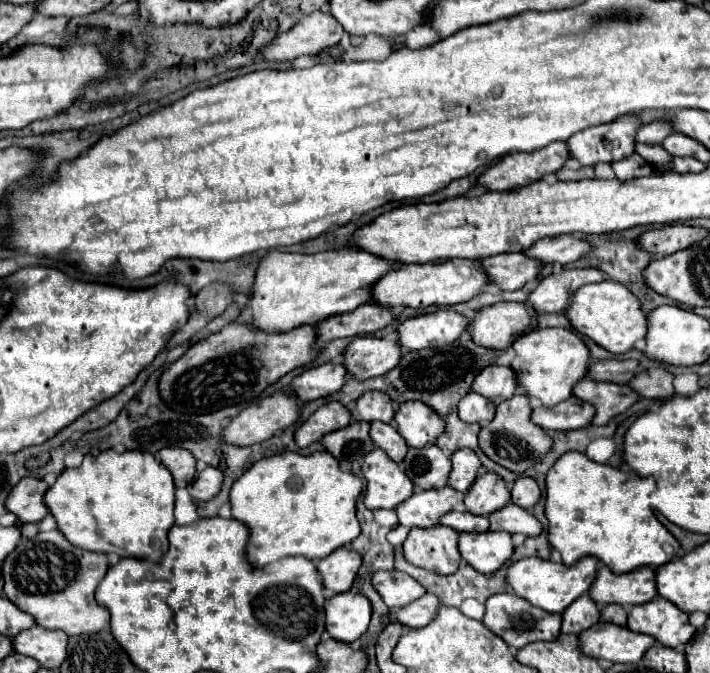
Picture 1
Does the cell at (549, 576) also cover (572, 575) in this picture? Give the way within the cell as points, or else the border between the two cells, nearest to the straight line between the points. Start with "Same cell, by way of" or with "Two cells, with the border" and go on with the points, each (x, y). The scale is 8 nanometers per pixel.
Same cell, by way of (561, 583)

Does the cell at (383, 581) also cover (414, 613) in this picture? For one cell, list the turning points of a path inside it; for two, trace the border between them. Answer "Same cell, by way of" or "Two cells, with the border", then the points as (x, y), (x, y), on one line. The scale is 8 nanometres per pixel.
Two cells, with the border (394, 611), (396, 609), (407, 607), (409, 604), (415, 603), (415, 600), (418, 600), (419, 598), (421, 598), (421, 596), (424, 596), (427, 592)

